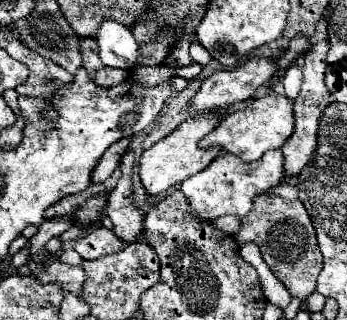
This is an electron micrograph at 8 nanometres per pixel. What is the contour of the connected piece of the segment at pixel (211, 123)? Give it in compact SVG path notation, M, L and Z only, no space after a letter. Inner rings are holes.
M200 114L196 118L190 118L186 122L182 122L172 134L168 134L166 138L162 138L160 142L156 142L152 148L148 148L142 156L140 156L140 180L142 186L148 194L162 194L172 186L182 184L186 178L202 172L218 154L220 148L208 148L208 150L200 150L198 142L202 140L204 134L210 132L210 128L214 128L220 120L220 114Z

